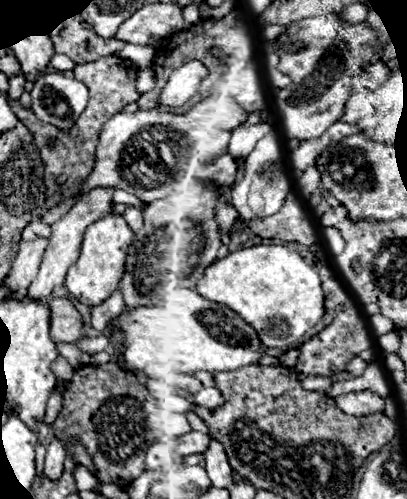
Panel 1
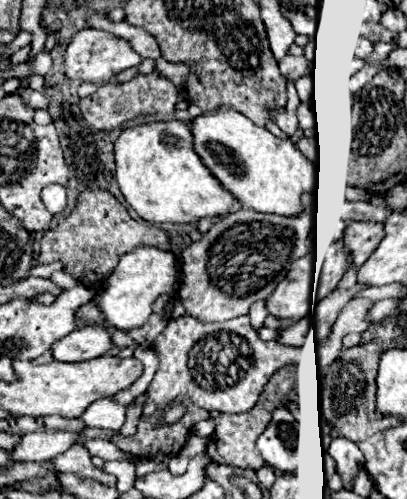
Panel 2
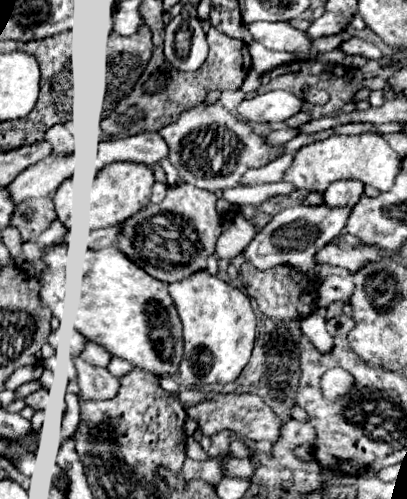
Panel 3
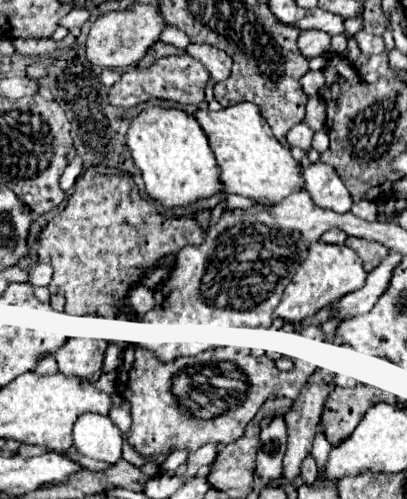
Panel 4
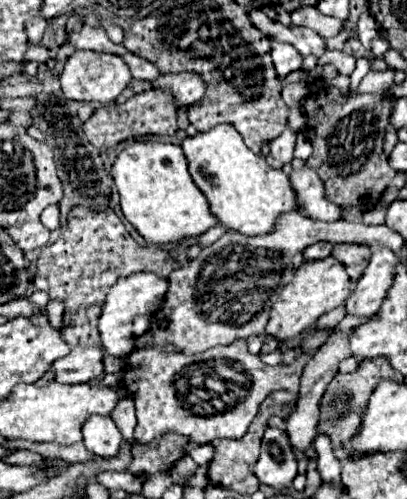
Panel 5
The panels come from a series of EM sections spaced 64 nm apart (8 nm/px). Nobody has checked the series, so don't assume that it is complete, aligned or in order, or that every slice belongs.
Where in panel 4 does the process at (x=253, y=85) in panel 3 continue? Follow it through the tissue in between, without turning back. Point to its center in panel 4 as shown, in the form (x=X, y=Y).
(x=207, y=455)

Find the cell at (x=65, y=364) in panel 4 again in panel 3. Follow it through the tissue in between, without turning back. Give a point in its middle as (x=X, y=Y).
(x=347, y=191)

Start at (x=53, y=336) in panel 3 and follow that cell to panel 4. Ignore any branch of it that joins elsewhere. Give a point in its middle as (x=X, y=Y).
(x=322, y=183)

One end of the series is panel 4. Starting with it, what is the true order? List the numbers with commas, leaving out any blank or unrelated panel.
4, 5, 2, 1, 3

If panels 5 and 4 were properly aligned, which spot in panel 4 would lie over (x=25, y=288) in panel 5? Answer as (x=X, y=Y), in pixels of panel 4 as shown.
(x=36, y=259)

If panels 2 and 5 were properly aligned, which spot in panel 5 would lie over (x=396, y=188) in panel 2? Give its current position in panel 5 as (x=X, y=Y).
(x=373, y=211)

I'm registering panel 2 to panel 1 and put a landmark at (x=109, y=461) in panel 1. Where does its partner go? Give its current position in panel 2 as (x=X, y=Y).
(x=395, y=99)

